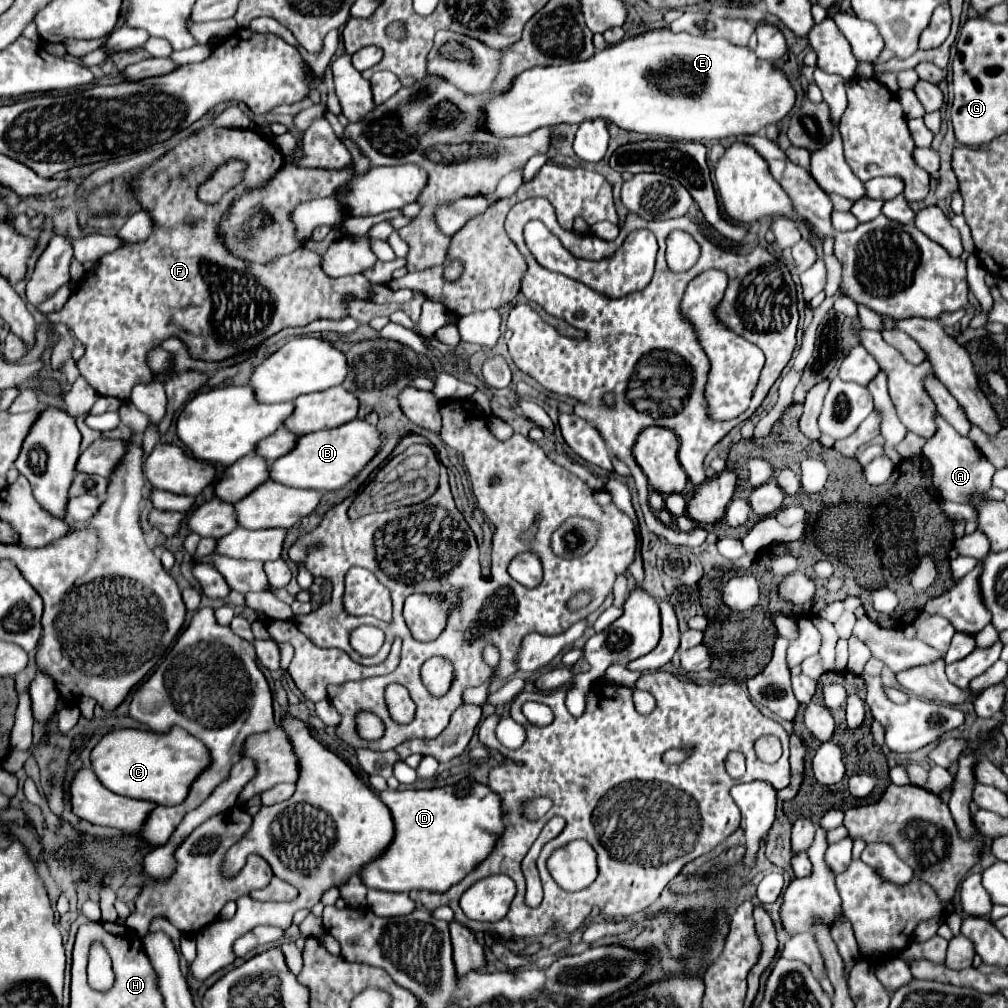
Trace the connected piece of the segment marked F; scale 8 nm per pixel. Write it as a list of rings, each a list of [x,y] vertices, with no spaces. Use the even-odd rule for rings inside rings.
[[[209,125],[209,127],[201,129],[201,131],[197,131],[195,135],[187,137],[185,141],[181,141],[181,143],[179,143],[177,147],[173,147],[163,159],[151,163],[151,165],[145,169],[145,173],[141,175],[141,179],[139,179],[139,183],[137,183],[137,197],[139,197],[143,209],[147,209],[147,213],[151,213],[151,217],[153,217],[153,221],[155,221],[155,231],[153,231],[153,235],[151,235],[147,241],[141,241],[141,243],[135,243],[135,245],[133,245],[133,243],[131,243],[131,245],[127,243],[127,245],[123,245],[121,249],[103,255],[103,257],[99,259],[97,267],[83,279],[85,283],[81,281],[81,283],[75,287],[75,291],[71,293],[69,301],[65,303],[65,307],[61,307],[61,311],[55,311],[55,313],[49,313],[49,315],[47,315],[47,319],[49,319],[51,323],[63,323],[63,325],[67,325],[67,327],[73,331],[73,335],[85,345],[85,353],[83,353],[83,357],[77,361],[77,367],[79,367],[81,375],[97,389],[99,395],[109,395],[109,397],[117,397],[117,399],[121,399],[121,401],[129,401],[131,389],[133,389],[135,385],[139,385],[139,383],[149,383],[149,381],[155,379],[155,373],[153,373],[153,369],[151,369],[149,363],[147,363],[147,355],[149,355],[151,349],[159,347],[159,345],[161,345],[165,339],[169,339],[169,337],[181,339],[181,341],[187,345],[189,355],[191,355],[193,359],[215,361],[215,363],[217,363],[217,361],[225,361],[225,359],[229,359],[229,357],[235,357],[235,355],[241,355],[241,353],[251,351],[253,347],[261,345],[265,339],[273,337],[275,333],[279,333],[279,331],[285,329],[285,327],[303,327],[303,325],[307,325],[307,323],[311,323],[311,321],[315,321],[315,319],[345,319],[345,317],[347,317],[347,305],[345,305],[345,299],[347,299],[347,297],[355,297],[355,299],[363,299],[363,301],[371,301],[371,303],[407,303],[407,301],[411,301],[413,291],[409,291],[409,289],[397,289],[397,291],[393,291],[393,289],[389,289],[387,285],[371,283],[371,281],[369,281],[367,277],[363,277],[363,275],[345,277],[345,279],[329,279],[329,277],[323,273],[323,269],[321,269],[321,255],[309,253],[305,247],[299,247],[299,249],[295,249],[295,251],[289,253],[289,255],[281,255],[281,257],[273,259],[273,261],[267,263],[267,265],[247,263],[247,261],[239,259],[237,255],[233,255],[233,253],[225,247],[223,235],[217,235],[217,223],[221,221],[221,215],[223,215],[223,213],[233,205],[233,201],[239,199],[247,189],[257,189],[257,187],[260,186],[265,187],[264,184],[279,171],[279,163],[277,163],[277,159],[275,159],[275,157],[279,157],[279,155],[275,155],[275,151],[279,150],[273,144],[273,141],[271,141],[271,139],[265,139],[265,137],[259,135],[255,129],[221,129],[221,127]],[[231,157],[243,159],[243,161],[247,163],[243,183],[241,183],[237,189],[231,189],[217,205],[205,205],[205,203],[201,203],[199,197],[197,197],[197,187],[217,169],[217,165],[221,165],[221,161],[227,161],[227,159],[231,159]]]

